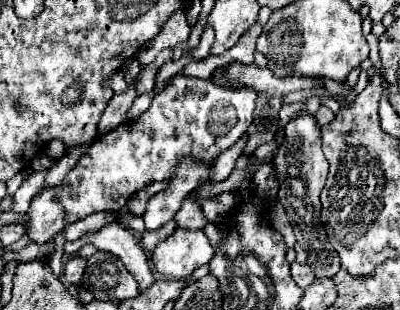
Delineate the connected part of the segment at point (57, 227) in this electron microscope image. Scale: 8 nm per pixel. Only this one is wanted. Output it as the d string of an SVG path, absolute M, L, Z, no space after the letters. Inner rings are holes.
M59 187L43 191L39 197L35 197L35 199L31 201L31 207L29 207L29 211L27 211L25 235L27 235L31 241L39 243L39 245L41 245L41 243L51 241L57 233L61 233L61 231L65 229L65 223L63 223L63 209L61 209L61 205L53 199L53 195L55 195L55 191L57 191L57 189L59 189Z

